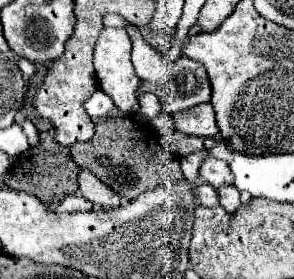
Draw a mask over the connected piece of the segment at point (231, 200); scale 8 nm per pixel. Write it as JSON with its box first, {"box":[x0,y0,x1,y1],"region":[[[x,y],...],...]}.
{"box":[218,185,240,215],"region":[[[222,185],[218,189],[218,195],[220,195],[220,205],[230,213],[234,215],[236,209],[240,207],[240,191],[232,185]]]}

